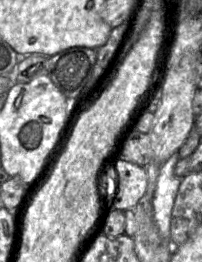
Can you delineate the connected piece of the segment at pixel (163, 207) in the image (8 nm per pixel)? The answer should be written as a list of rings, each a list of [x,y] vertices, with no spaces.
[[[177,153],[171,155],[171,157],[161,164],[159,176],[157,179],[156,188],[152,198],[153,218],[158,228],[158,231],[162,238],[167,241],[171,240],[170,223],[172,217],[172,209],[174,206],[175,197],[177,195],[178,188],[181,184],[181,179],[175,175],[174,168],[179,159]]]

